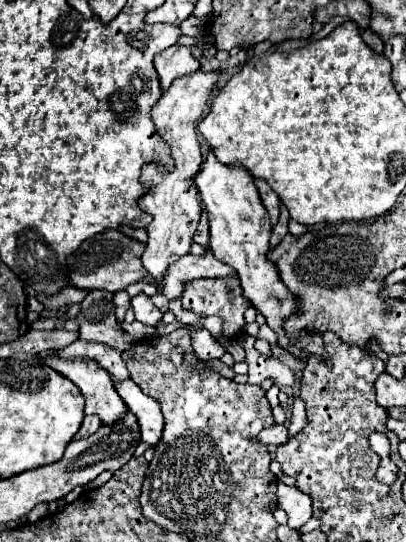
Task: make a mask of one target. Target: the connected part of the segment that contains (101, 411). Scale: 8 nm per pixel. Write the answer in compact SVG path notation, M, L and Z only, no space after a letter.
M47 358L45 360L53 370L69 378L85 396L85 414L97 414L103 426L115 424L127 414L127 404L115 394L115 386L111 386L111 378L105 368L101 368L93 360L61 360Z

